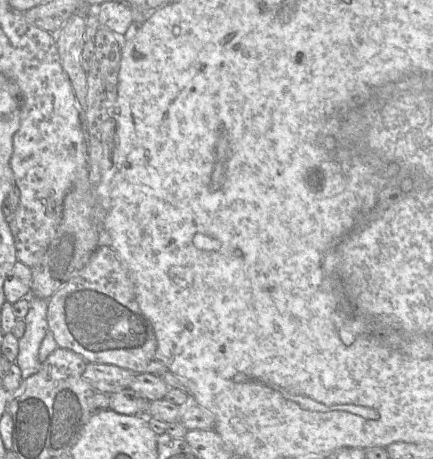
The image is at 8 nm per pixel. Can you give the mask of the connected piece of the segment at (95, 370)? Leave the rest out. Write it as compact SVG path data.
M87 362L84 379L98 392L112 394L129 388L136 374L112 364Z

